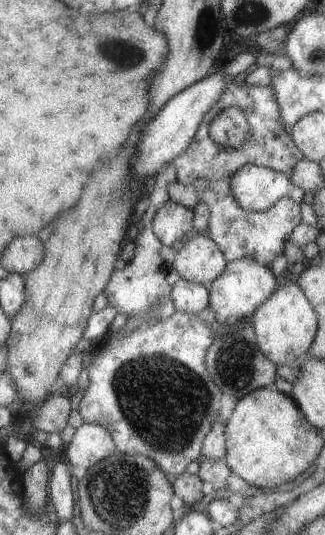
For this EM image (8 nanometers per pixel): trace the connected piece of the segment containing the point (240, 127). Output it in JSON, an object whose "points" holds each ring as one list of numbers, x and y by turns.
{"points":[[234,106,223,109,209,125,209,135,218,149,236,149,246,141,248,134,246,114]]}

